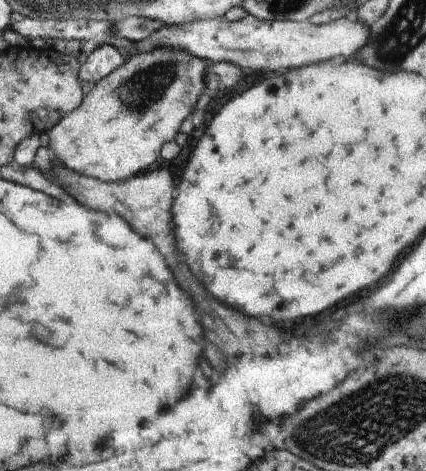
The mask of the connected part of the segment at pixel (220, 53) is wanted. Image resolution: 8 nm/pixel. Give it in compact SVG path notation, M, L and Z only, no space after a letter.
M247 16L239 22L227 22L227 20L205 20L205 22L193 22L193 24L185 24L183 28L179 26L167 26L161 32L153 34L151 38L137 42L137 52L145 54L157 48L183 48L203 60L211 60L213 64L217 62L231 62L241 66L247 72L277 72L281 68L293 70L293 68L303 68L303 66L311 66L311 64L321 64L321 62L329 62L329 60L337 60L337 58L355 58L361 50L365 50L365 46L371 40L371 26L363 24L363 22L353 22L349 16L329 22L329 24L321 24L315 26L311 22L271 22L271 20L261 20L257 16Z

